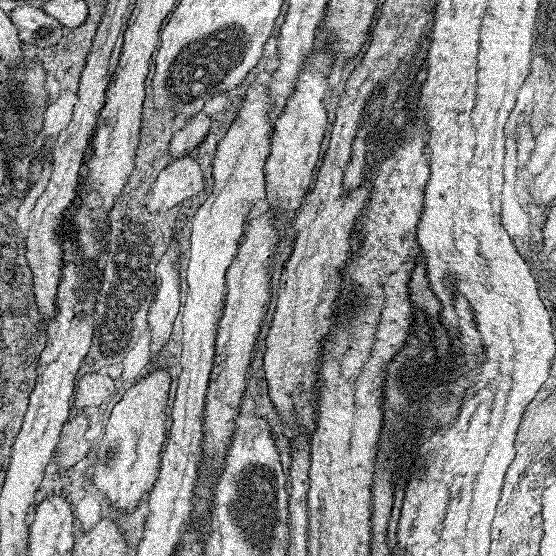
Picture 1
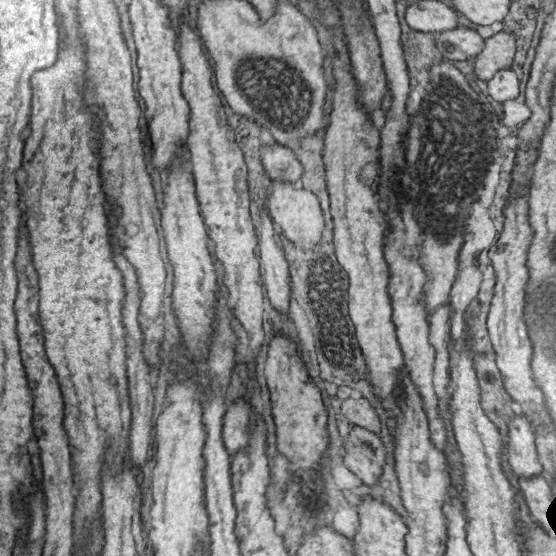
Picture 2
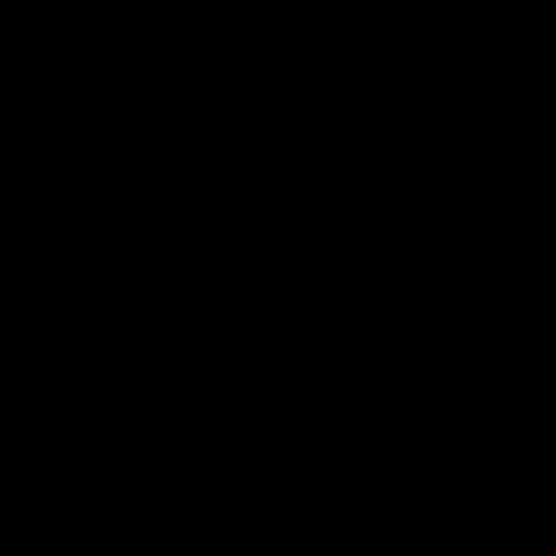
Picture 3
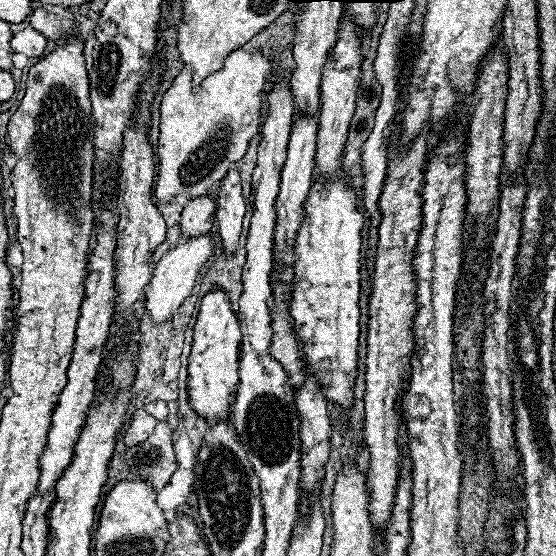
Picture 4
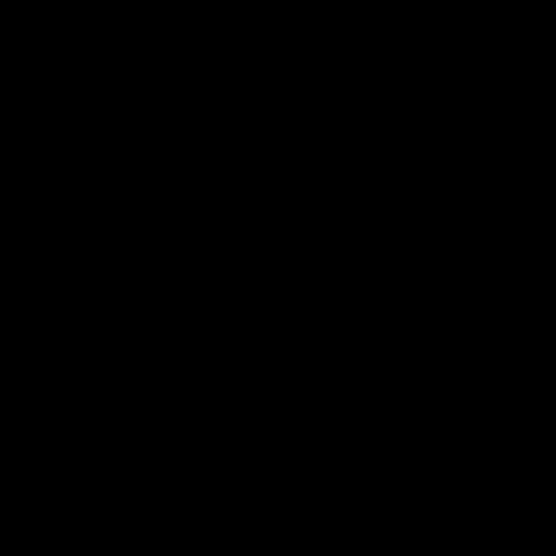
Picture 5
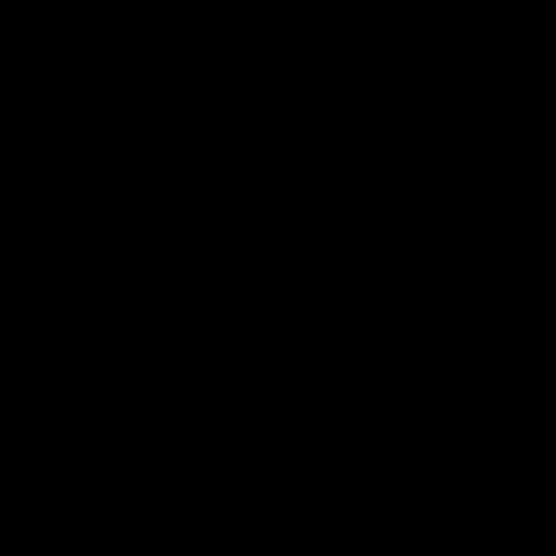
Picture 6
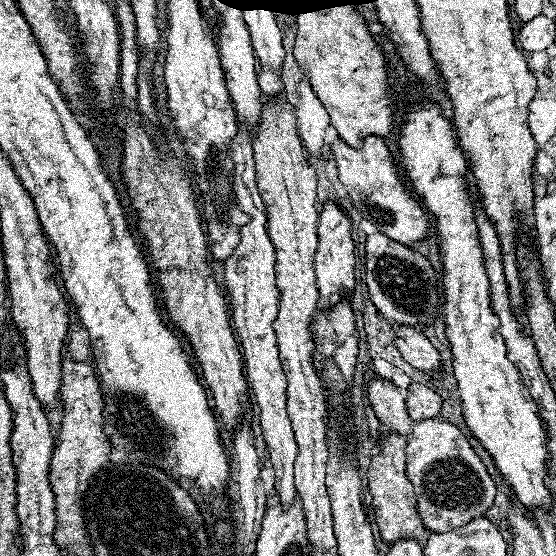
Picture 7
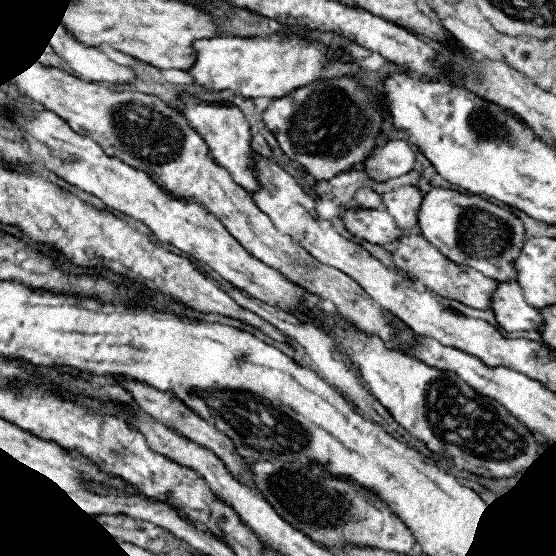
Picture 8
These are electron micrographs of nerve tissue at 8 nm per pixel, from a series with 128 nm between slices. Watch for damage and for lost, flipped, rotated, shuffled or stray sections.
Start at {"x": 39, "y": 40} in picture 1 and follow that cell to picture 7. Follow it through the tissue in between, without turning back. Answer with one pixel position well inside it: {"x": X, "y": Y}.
{"x": 538, "y": 34}

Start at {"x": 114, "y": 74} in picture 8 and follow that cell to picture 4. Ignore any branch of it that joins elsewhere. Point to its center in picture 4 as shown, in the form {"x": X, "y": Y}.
{"x": 231, "y": 206}

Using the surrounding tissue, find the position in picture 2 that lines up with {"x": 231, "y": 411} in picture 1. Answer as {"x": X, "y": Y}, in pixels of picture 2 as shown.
{"x": 204, "y": 417}

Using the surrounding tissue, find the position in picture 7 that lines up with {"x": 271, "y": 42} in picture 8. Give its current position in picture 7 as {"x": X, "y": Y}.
{"x": 428, "y": 195}

